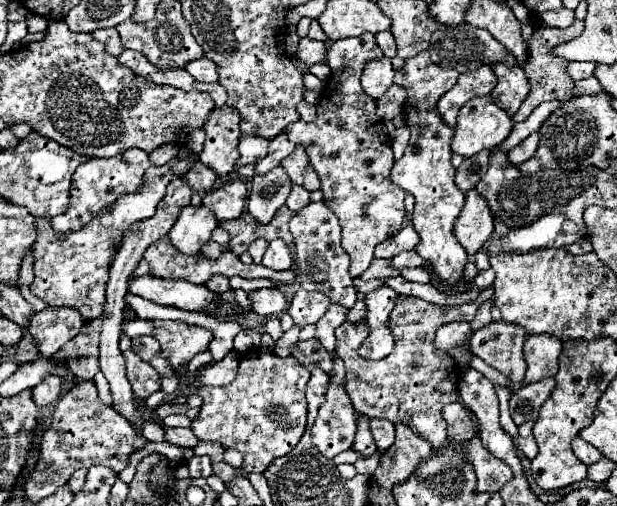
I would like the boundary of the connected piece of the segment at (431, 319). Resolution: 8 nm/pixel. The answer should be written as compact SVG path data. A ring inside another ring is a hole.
M493 285L479 293L475 303L459 305L459 307L437 307L417 297L407 297L397 301L391 311L391 331L395 335L395 351L379 361L363 359L357 349L363 345L363 339L369 334L365 321L349 323L345 321L335 329L337 349L335 353L345 361L345 385L351 397L353 407L359 413L365 413L373 419L387 419L393 425L403 423L409 425L417 435L427 439L433 451L445 449L447 443L447 423L441 417L441 407L445 403L457 401L457 381L459 367L449 361L445 353L437 353L433 347L435 329L443 323L451 321L473 321L477 307L493 297Z

